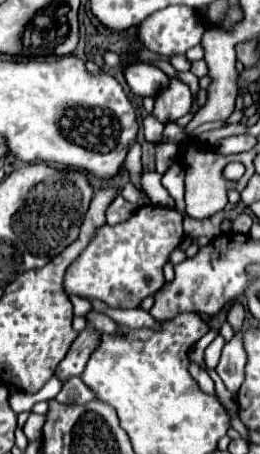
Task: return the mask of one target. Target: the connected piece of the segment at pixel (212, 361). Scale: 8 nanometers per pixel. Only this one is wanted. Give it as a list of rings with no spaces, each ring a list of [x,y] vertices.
[[[218,335],[208,347],[206,347],[206,355],[204,355],[204,361],[206,361],[206,365],[210,367],[210,369],[214,369],[216,365],[218,365],[218,361],[220,361],[220,351],[222,351],[222,347],[224,347],[224,337],[222,335]]]

